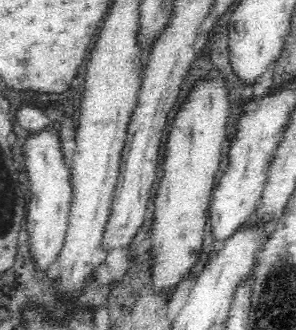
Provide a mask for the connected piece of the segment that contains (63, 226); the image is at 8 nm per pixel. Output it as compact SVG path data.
M57 127L40 134L29 134L23 144L23 156L29 176L28 211L25 216L30 242L30 258L36 270L46 272L54 269L63 248L68 228L69 208L73 199L70 170L59 149L60 134Z

